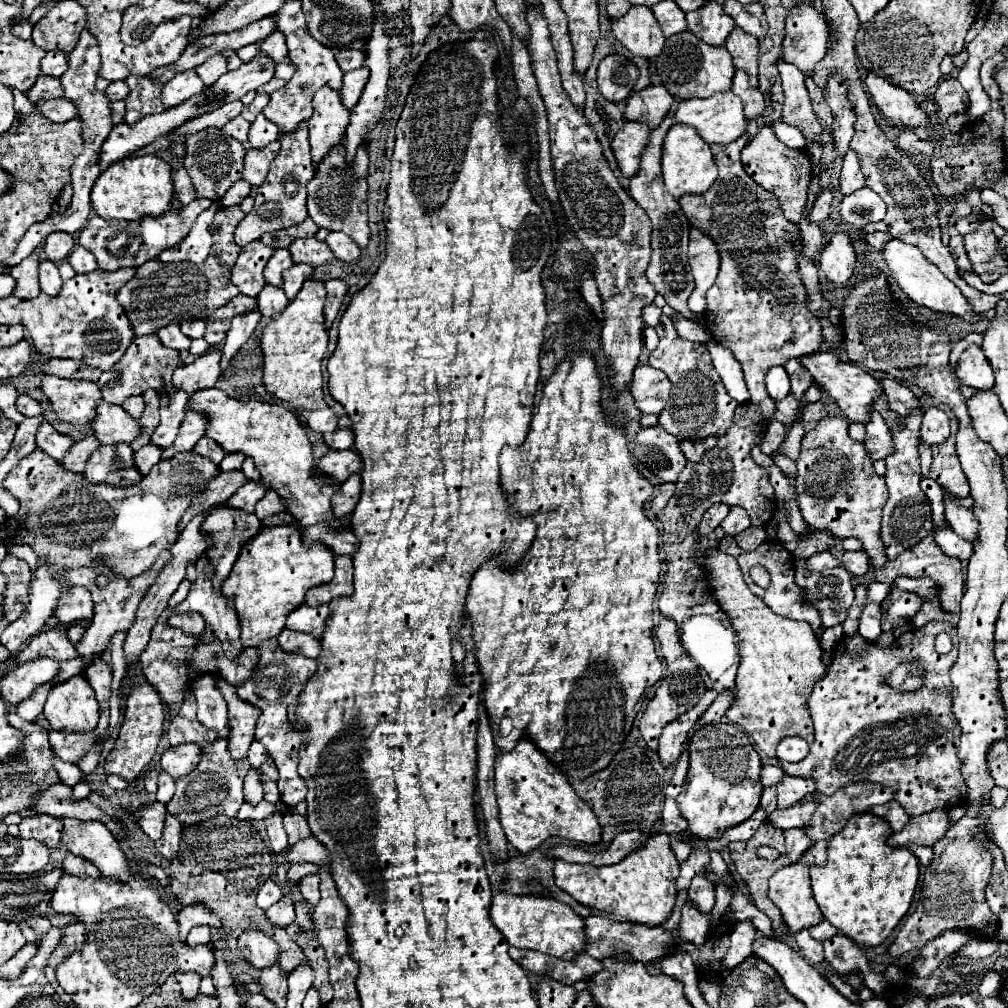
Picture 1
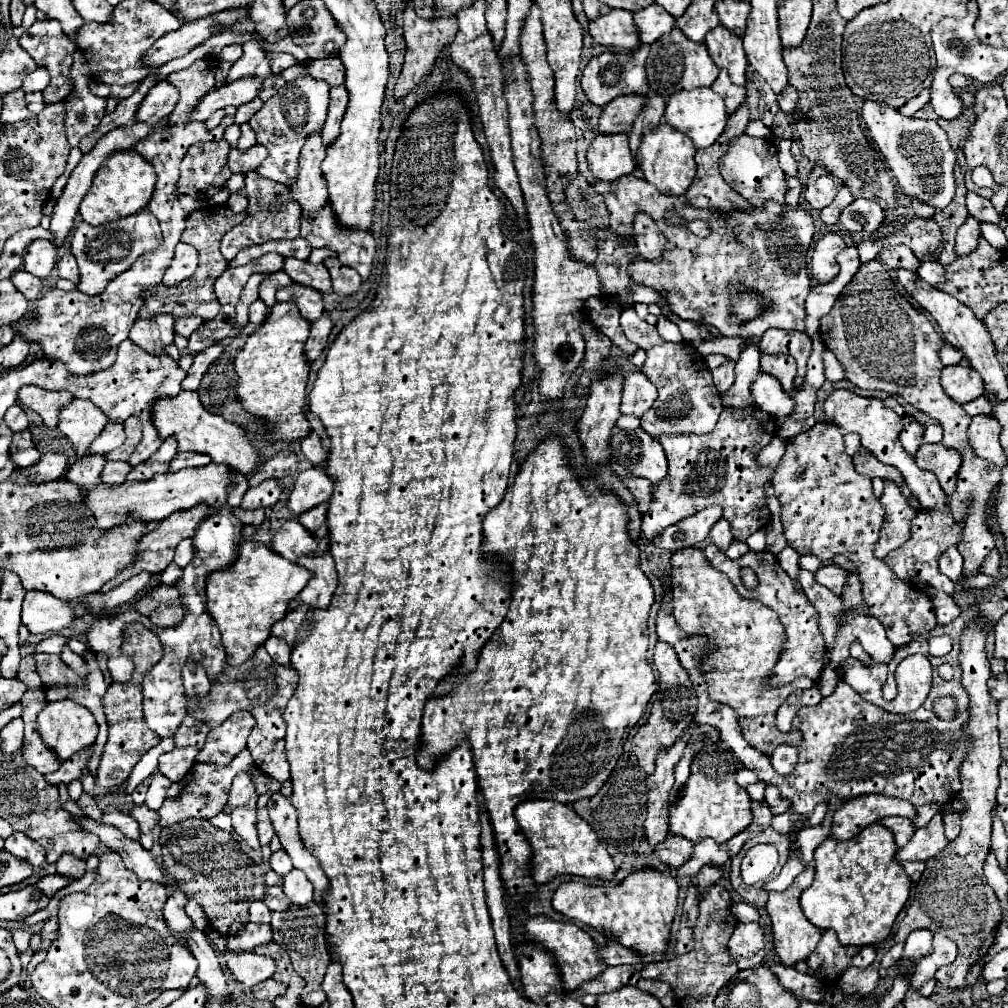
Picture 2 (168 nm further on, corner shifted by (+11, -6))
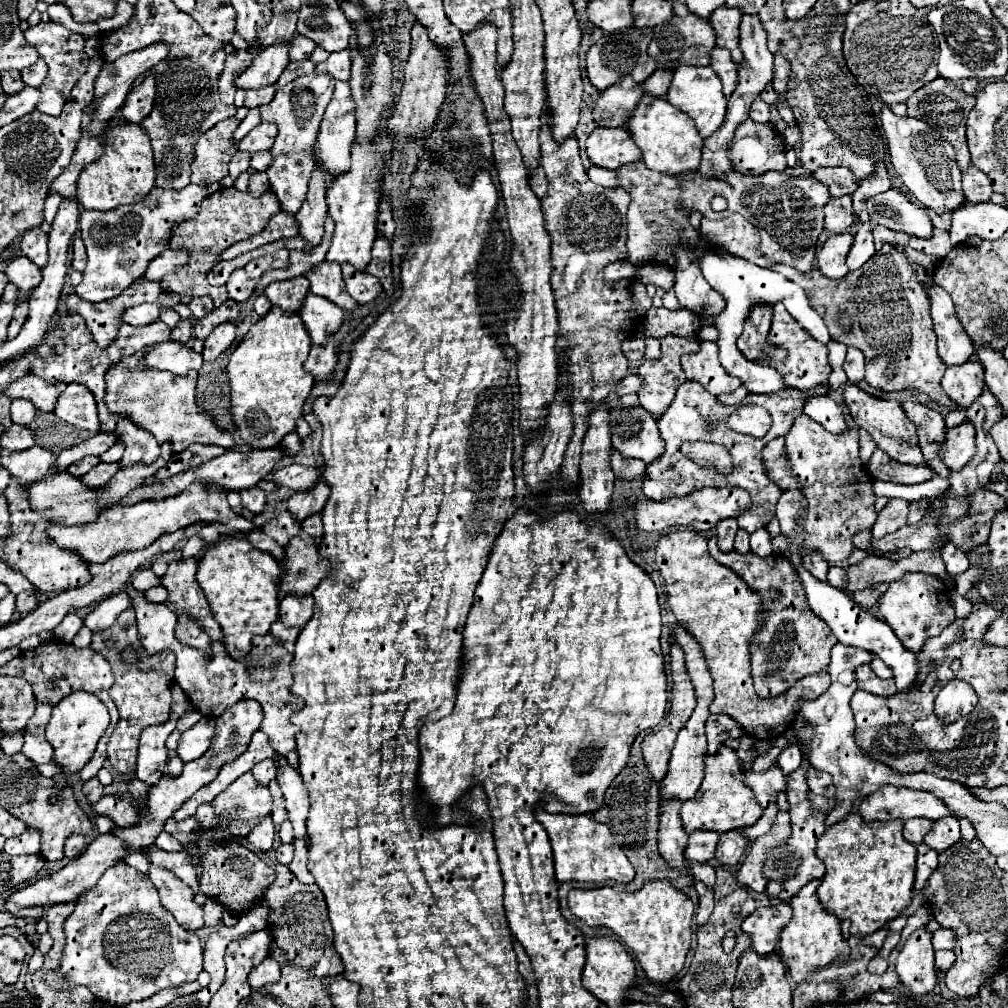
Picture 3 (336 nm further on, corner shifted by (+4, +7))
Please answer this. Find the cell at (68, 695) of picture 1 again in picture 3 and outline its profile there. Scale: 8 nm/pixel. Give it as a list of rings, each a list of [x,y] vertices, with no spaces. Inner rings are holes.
[[[75,692],[73,696],[63,698],[53,708],[51,720],[47,724],[47,740],[53,746],[53,764],[57,764],[67,776],[77,774],[93,758],[97,742],[107,730],[107,726],[109,710],[97,696],[91,696],[89,692]]]

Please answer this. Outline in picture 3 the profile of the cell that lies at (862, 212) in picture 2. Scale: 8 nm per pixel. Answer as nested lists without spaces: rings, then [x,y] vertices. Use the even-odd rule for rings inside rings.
[[[887,190],[867,200],[867,212],[875,224],[917,238],[931,238],[933,224],[925,208],[913,204],[897,190]]]

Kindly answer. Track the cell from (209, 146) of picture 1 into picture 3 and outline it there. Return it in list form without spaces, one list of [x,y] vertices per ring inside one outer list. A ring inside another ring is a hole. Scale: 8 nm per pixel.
[[[227,118],[217,122],[211,130],[207,130],[207,134],[199,138],[195,144],[195,162],[191,164],[191,182],[207,186],[227,176],[227,164],[235,154],[233,132],[239,124],[241,120]]]

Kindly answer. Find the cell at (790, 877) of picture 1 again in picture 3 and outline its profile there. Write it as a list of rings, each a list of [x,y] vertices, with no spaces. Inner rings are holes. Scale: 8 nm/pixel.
[[[813,880],[811,884],[807,884],[799,896],[795,896],[795,900],[791,900],[791,908],[793,908],[793,918],[791,922],[783,928],[783,932],[779,934],[779,948],[781,948],[781,956],[783,962],[789,968],[789,974],[793,976],[795,984],[807,982],[809,972],[815,972],[819,968],[825,968],[829,964],[833,964],[835,960],[849,956],[849,946],[841,936],[841,928],[839,928],[839,920],[837,916],[833,916],[831,912],[827,912],[823,908],[823,904],[817,898],[817,886],[819,880]]]

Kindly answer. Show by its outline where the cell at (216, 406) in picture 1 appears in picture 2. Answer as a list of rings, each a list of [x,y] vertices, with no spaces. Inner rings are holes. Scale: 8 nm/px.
[[[180,391],[176,397],[156,401],[156,409],[152,409],[152,419],[156,421],[156,429],[162,439],[176,435],[178,451],[196,451],[212,457],[214,463],[228,463],[232,469],[248,475],[258,469],[260,457],[258,449],[250,443],[248,433],[242,425],[226,421],[222,415],[210,413],[196,391]]]

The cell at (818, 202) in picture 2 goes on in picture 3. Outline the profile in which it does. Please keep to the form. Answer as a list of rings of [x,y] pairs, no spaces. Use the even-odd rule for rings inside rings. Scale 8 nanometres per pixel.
[[[819,168],[817,172],[813,172],[813,176],[817,180],[823,180],[823,184],[829,186],[829,192],[833,198],[853,194],[859,186],[859,180],[847,168]]]

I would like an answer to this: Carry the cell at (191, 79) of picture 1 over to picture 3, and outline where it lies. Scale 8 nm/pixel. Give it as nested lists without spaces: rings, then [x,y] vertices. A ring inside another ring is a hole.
[[[147,76],[137,88],[133,88],[121,108],[121,116],[127,122],[139,124],[145,116],[149,116],[155,100],[155,76]]]

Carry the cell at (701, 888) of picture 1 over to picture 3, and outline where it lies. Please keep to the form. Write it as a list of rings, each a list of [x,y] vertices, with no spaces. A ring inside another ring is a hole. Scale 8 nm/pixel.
[[[741,830],[723,832],[721,840],[719,840],[719,848],[715,852],[715,860],[723,866],[735,866],[741,860],[741,856],[745,854],[749,844],[751,844],[751,840],[747,840],[741,834]]]

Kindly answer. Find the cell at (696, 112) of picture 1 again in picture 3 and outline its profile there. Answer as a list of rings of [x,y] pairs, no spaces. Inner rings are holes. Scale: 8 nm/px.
[[[681,64],[675,70],[673,82],[669,86],[667,92],[667,100],[677,106],[679,110],[683,110],[685,114],[689,114],[699,130],[699,134],[703,138],[709,138],[721,124],[725,118],[725,108],[727,108],[727,98],[721,92],[721,80],[715,76],[715,72],[711,70],[711,66],[691,66],[691,64]]]

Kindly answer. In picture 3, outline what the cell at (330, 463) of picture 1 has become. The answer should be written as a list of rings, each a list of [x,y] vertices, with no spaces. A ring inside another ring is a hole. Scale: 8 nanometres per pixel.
[[[319,480],[319,486],[315,486],[311,492],[293,494],[287,502],[287,510],[297,522],[303,522],[307,516],[313,516],[323,510],[327,496],[329,496],[329,486],[323,480]]]

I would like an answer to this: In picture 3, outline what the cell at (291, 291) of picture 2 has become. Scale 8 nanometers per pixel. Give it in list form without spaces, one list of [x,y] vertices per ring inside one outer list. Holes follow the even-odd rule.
[[[307,294],[307,300],[303,302],[301,318],[309,332],[311,344],[325,346],[327,340],[339,330],[345,316],[343,316],[343,310],[335,308],[335,304],[331,304],[329,300]]]

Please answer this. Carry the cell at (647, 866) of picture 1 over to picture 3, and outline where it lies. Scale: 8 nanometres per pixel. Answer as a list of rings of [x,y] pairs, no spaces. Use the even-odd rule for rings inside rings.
[[[667,880],[647,882],[639,892],[627,894],[617,886],[569,892],[571,912],[591,928],[603,926],[615,932],[637,956],[653,984],[669,984],[685,964],[693,936],[693,902],[675,890]]]

